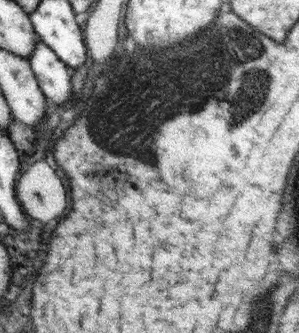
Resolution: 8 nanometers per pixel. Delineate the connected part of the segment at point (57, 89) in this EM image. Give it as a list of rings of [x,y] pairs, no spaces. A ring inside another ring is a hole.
[[[41,40],[36,43],[29,62],[46,98],[53,99],[57,105],[74,99],[71,86],[73,69],[63,63],[46,43]]]

